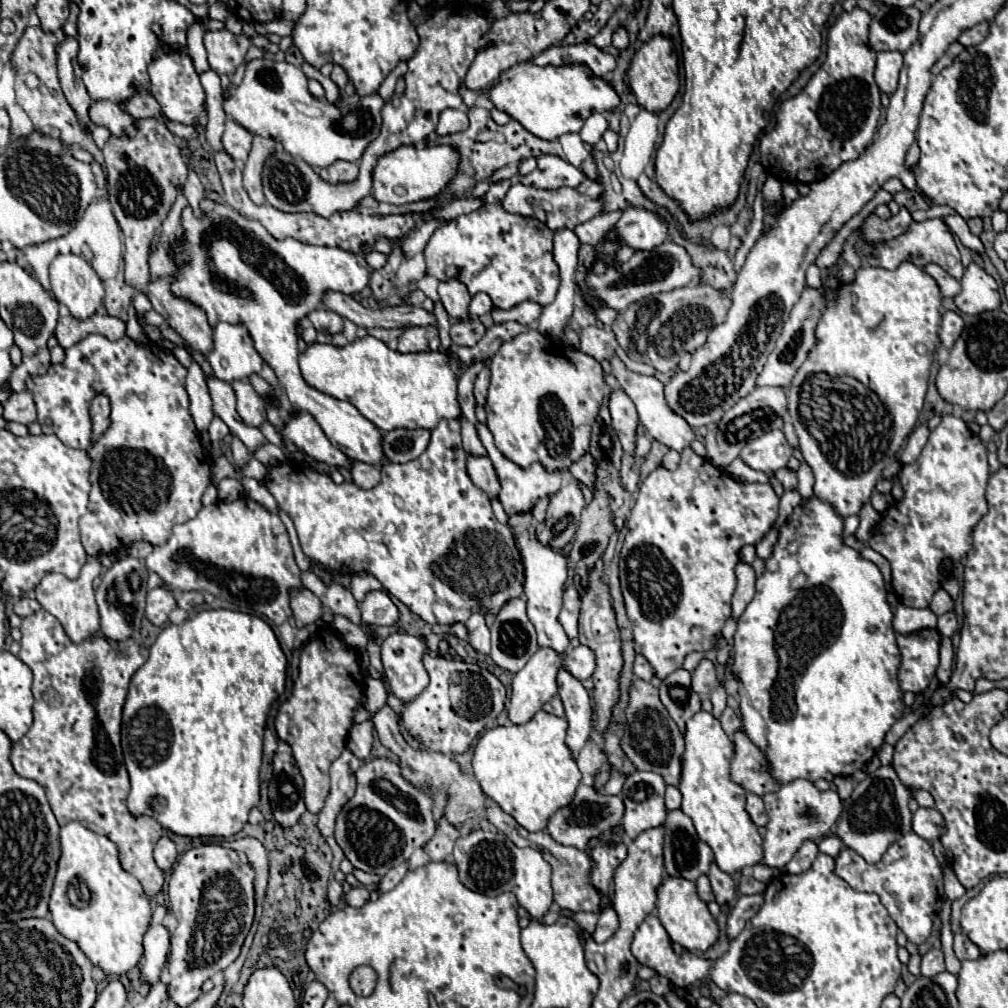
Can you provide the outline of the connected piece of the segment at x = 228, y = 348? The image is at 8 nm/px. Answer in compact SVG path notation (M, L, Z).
M217 323L213 329L213 351L209 351L207 361L211 363L213 375L229 383L259 373L263 365L253 339L249 339L249 331L241 323Z

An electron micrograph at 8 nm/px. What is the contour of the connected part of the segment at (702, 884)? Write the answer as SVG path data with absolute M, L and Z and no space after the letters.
M701 875L701 877L697 879L697 893L699 893L699 897L701 897L705 903L713 901L713 891L711 891L709 879L707 879L705 875Z

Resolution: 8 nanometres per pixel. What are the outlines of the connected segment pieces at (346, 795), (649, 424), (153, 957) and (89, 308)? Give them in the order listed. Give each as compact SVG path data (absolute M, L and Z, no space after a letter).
M345 749L331 765L331 793L325 801L325 807L319 813L317 827L323 837L331 837L335 831L335 819L341 807L355 795L355 771L361 767L361 761Z
M613 355L613 357L609 359L609 363L611 363L611 373L613 373L613 377L619 381L621 389L623 389L623 391L629 395L629 399L635 403L637 413L639 413L639 419L641 419L641 425L647 429L647 433L649 433L653 439L657 439L657 441L661 441L663 445L667 445L669 449L683 451L683 449L695 439L695 435L693 435L693 429L689 427L689 423L687 423L683 417L675 415L675 413L667 407L667 401L665 401L665 395L663 395L663 383L661 383L659 379L651 377L651 375L641 375L641 373L635 373L635 371L627 369L625 363L623 363L617 355Z
M157 905L153 911L153 919L151 919L151 927L145 933L143 939L143 963L141 963L141 983L149 983L155 985L159 981L161 969L167 961L167 953L169 953L169 931L163 925L163 917L165 917L167 909L163 905Z
M57 255L51 263L51 289L77 319L91 317L103 305L103 283L89 261L79 255Z

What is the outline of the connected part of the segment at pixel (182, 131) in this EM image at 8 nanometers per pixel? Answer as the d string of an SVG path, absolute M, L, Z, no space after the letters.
M161 115L161 117L163 117L163 123L171 129L171 133L173 133L175 137L179 137L179 139L189 139L189 137L195 137L195 135L197 135L197 127L181 125L181 123L171 123L169 119L165 119L165 115Z

